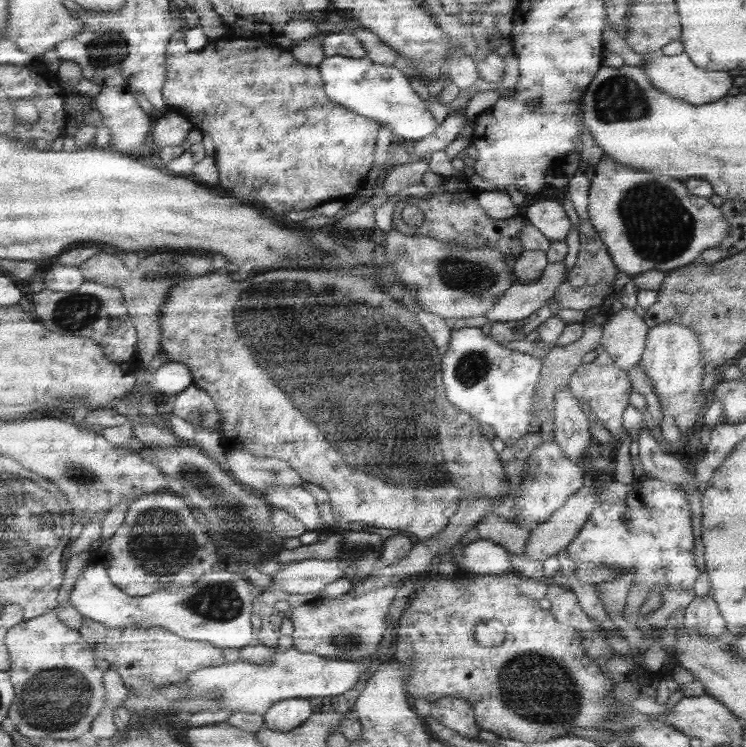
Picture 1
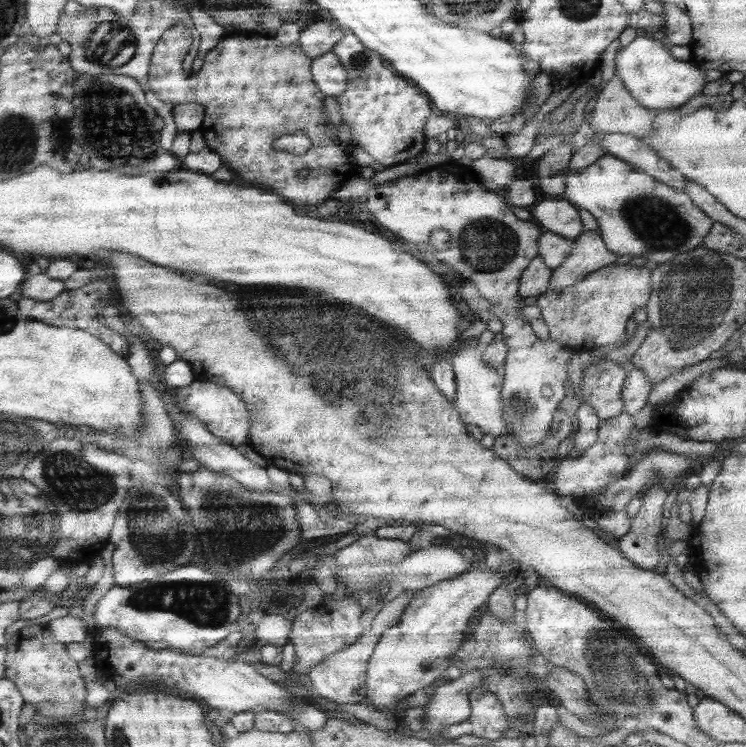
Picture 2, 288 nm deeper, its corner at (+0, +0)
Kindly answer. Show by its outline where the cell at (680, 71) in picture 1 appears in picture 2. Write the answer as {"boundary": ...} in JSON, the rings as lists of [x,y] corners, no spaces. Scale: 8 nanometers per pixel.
{"boundary":[[[637,36],[627,46],[623,46],[615,56],[615,78],[641,108],[651,112],[679,110],[679,106],[697,96],[697,92],[701,92],[707,84],[703,72],[693,62],[681,62],[673,58],[667,48],[663,48],[661,36]]]}

